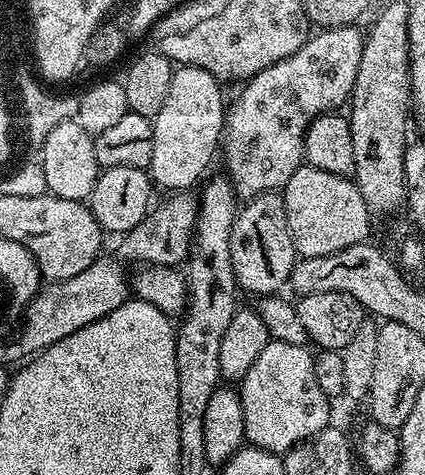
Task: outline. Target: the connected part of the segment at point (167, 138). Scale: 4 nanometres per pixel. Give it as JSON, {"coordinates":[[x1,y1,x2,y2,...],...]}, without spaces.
{"coordinates":[[177,66,171,76,171,89,167,92,167,100,163,100,163,108,159,108,157,117,152,119,153,147,147,173,158,187,165,192,185,192,196,187,202,181,201,173,213,162,213,153,218,153,223,142,227,102,221,99,222,83,211,76,209,70,194,66]]}

